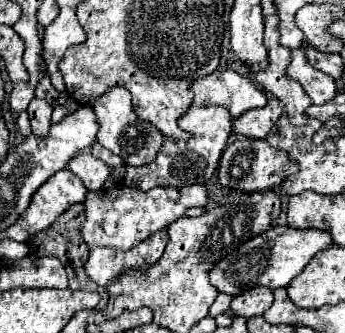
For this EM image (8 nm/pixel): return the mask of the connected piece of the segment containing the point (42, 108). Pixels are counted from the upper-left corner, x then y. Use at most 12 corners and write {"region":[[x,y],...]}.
{"region":[[31,100],[27,114],[33,136],[45,138],[51,126],[51,104]]}

